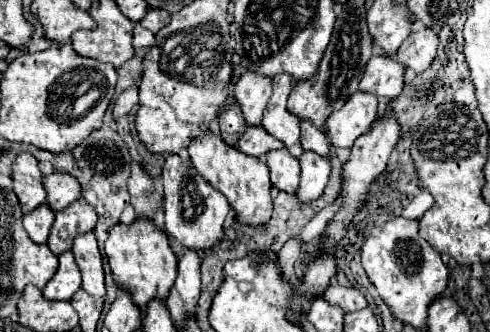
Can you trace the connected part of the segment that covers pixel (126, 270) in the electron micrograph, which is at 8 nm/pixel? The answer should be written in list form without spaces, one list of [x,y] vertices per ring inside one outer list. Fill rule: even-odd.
[[[137,217],[131,225],[115,223],[109,229],[105,255],[109,259],[113,279],[135,297],[137,305],[143,311],[153,297],[165,299],[177,279],[177,255],[171,249],[169,237],[163,231],[159,231],[155,223],[147,217]]]

